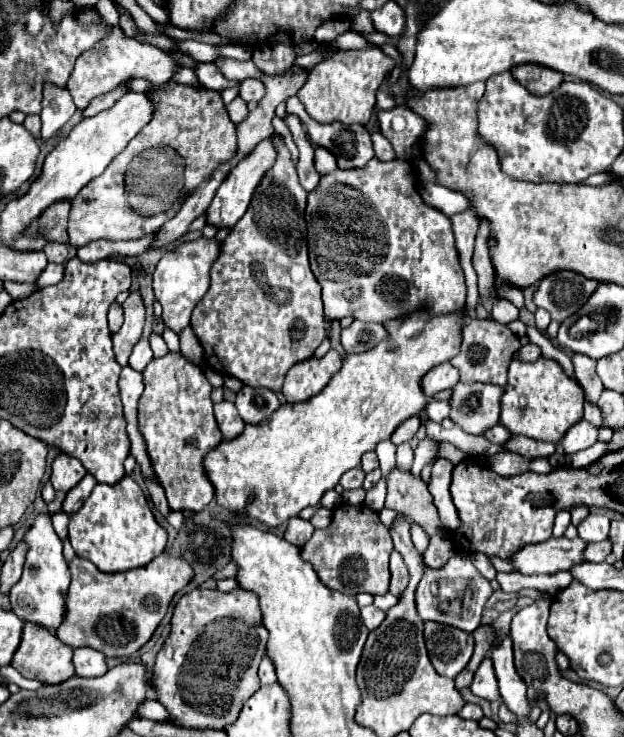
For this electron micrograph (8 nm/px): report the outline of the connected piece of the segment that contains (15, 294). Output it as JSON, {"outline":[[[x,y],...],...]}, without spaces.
{"outline":[[[3,281],[3,289],[13,297],[13,299],[25,299],[27,295],[35,293],[39,287],[35,283],[15,283],[15,281]]]}

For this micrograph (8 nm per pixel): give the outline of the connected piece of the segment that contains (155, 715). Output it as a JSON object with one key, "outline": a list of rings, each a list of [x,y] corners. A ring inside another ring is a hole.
{"outline":[[[155,699],[151,701],[143,701],[143,705],[139,707],[139,715],[145,717],[145,719],[151,719],[151,721],[171,721],[171,715],[167,709],[163,709],[163,705]]]}

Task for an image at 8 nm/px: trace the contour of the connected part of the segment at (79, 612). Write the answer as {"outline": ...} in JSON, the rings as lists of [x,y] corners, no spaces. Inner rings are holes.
{"outline":[[[161,553],[145,567],[123,573],[101,573],[91,561],[81,557],[75,557],[69,563],[69,569],[71,587],[65,623],[55,635],[71,649],[91,647],[105,657],[129,657],[139,651],[165,617],[173,595],[195,577],[195,571],[187,561],[167,553]]]}

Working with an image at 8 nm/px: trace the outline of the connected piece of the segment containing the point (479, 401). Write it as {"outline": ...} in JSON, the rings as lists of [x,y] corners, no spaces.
{"outline":[[[457,383],[449,399],[449,419],[471,435],[483,435],[499,423],[501,395],[503,387],[497,385]]]}

